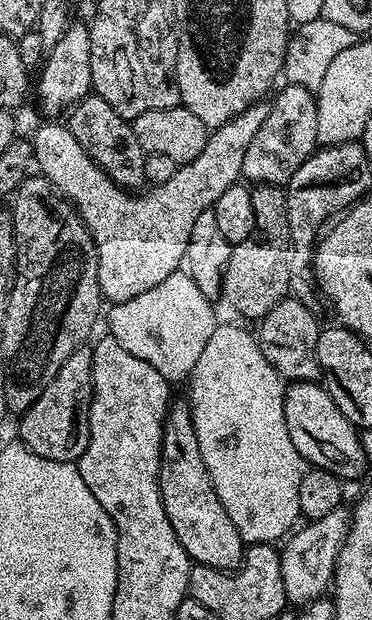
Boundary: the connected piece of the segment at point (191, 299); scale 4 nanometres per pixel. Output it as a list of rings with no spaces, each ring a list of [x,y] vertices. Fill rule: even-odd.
[[[181,269],[166,277],[161,284],[140,293],[138,297],[113,304],[110,309],[109,332],[128,353],[153,365],[170,383],[183,382],[191,376],[199,354],[218,325],[213,307],[213,302],[205,297],[188,273]]]

